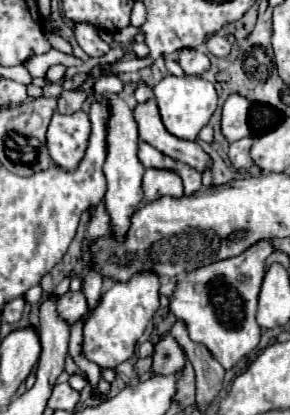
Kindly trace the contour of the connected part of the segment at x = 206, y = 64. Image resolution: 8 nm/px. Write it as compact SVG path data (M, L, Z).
M188 48L180 50L178 64L182 66L184 74L190 74L190 76L200 76L210 68L210 60L208 60L208 56L204 52L188 50Z

